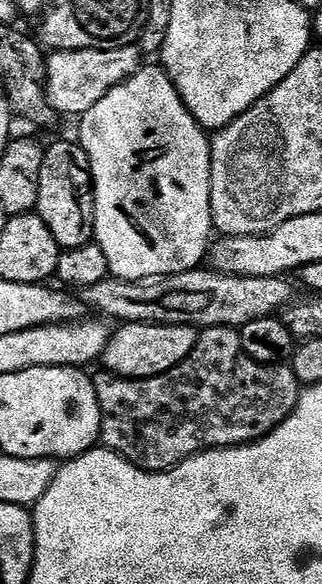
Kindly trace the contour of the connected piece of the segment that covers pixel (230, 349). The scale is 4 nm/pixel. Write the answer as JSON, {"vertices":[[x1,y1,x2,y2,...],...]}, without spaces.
{"vertices":[[207,327,204,328,197,336,195,349,175,369,163,373,159,377,147,377,146,379,124,379,118,375,101,369,98,375,92,376,95,385,95,393,99,397,99,409,101,410,101,438,100,442,108,450,113,451,116,455,122,455,128,463,134,463,142,471,169,471,173,467,179,466,183,461,187,461,192,455,200,455,203,451,216,451,218,447,243,447,247,443,255,443,262,439,264,435,270,435,287,417,293,415,295,405,299,401,303,385,295,377,292,366,283,363,260,363,251,357,243,349,241,333,235,327]]}

